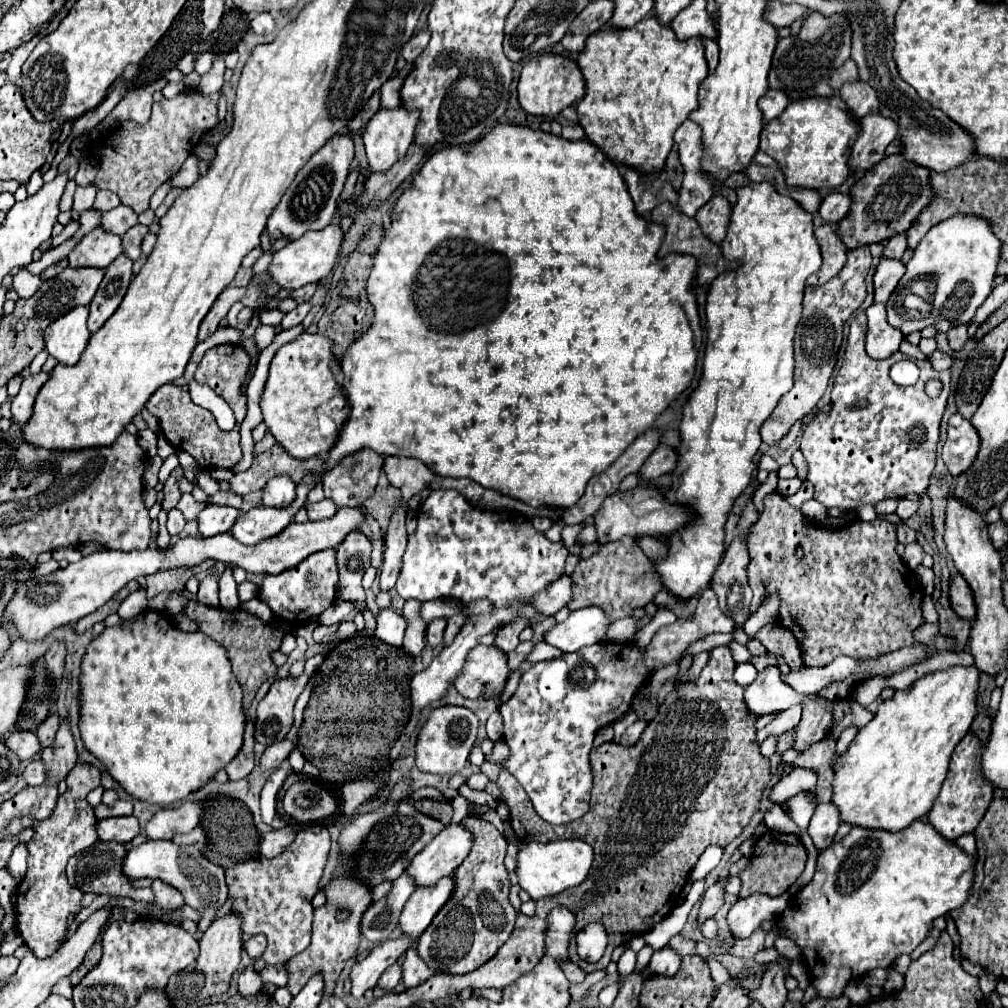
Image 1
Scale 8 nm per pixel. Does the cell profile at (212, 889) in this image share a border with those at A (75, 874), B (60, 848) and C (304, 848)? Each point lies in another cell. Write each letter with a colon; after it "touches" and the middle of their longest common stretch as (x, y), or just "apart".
A: touches (121, 865)
B: apart
C: touches (227, 882)

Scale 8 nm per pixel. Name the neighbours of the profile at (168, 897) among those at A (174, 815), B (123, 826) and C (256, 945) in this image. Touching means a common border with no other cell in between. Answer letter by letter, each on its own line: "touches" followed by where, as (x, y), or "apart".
A: apart
B: apart
C: apart

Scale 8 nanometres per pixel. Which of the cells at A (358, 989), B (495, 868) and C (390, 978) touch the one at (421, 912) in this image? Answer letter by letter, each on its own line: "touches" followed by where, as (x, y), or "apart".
A: touches (409, 935)
B: touches (441, 908)
C: apart

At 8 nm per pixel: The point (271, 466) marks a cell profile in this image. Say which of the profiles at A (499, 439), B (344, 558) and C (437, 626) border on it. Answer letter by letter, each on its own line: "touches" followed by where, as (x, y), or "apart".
A: touches (322, 462)
B: apart
C: apart

